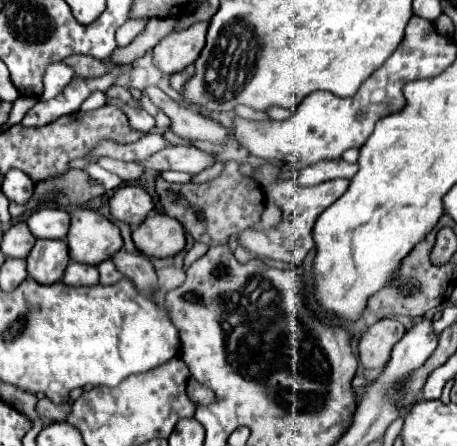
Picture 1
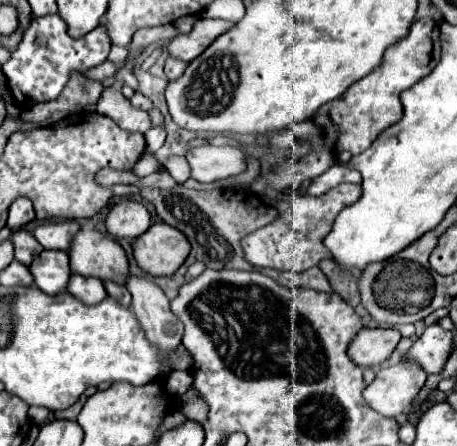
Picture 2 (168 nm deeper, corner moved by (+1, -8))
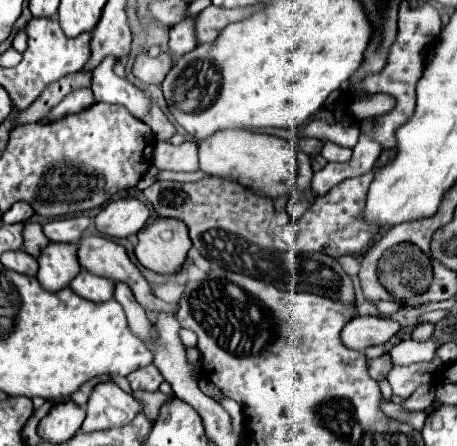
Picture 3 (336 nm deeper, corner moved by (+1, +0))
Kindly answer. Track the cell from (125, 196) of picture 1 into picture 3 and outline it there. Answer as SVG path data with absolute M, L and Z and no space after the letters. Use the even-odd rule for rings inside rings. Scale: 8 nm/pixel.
M119 198L107 204L97 216L95 226L101 234L113 238L125 238L137 234L149 218L147 206L137 198Z

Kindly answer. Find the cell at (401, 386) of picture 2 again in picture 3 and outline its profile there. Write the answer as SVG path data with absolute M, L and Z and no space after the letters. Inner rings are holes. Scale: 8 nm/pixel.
M385 352L381 358L367 360L367 364L369 364L369 374L371 374L371 378L375 378L377 382L385 380L385 378L387 378L387 374L389 374L389 371L393 367L393 363L388 352Z

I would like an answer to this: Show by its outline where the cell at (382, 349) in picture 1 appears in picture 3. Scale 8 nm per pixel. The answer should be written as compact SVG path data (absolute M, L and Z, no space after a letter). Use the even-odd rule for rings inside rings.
M355 316L351 324L343 328L341 340L347 348L363 352L369 346L383 346L399 332L399 328L401 326L391 318Z

